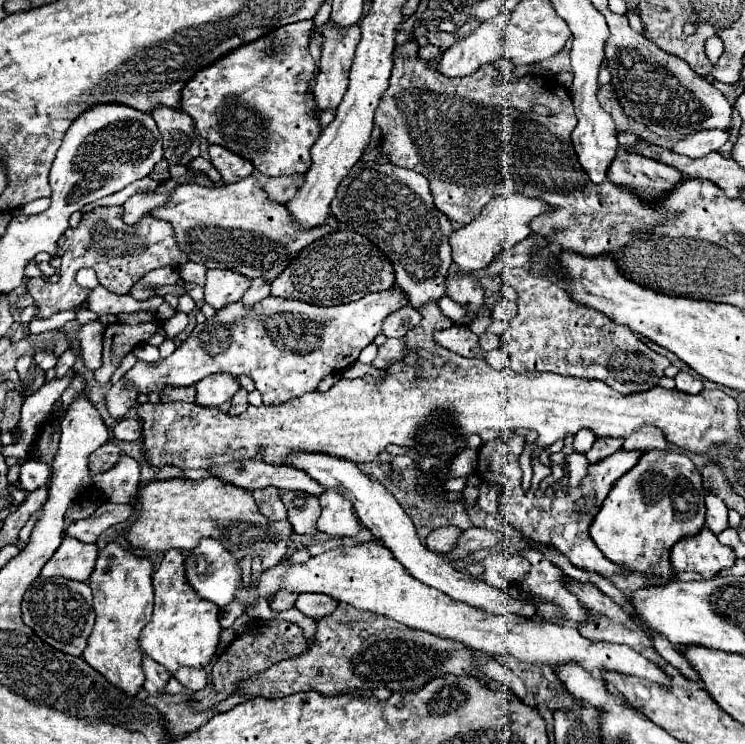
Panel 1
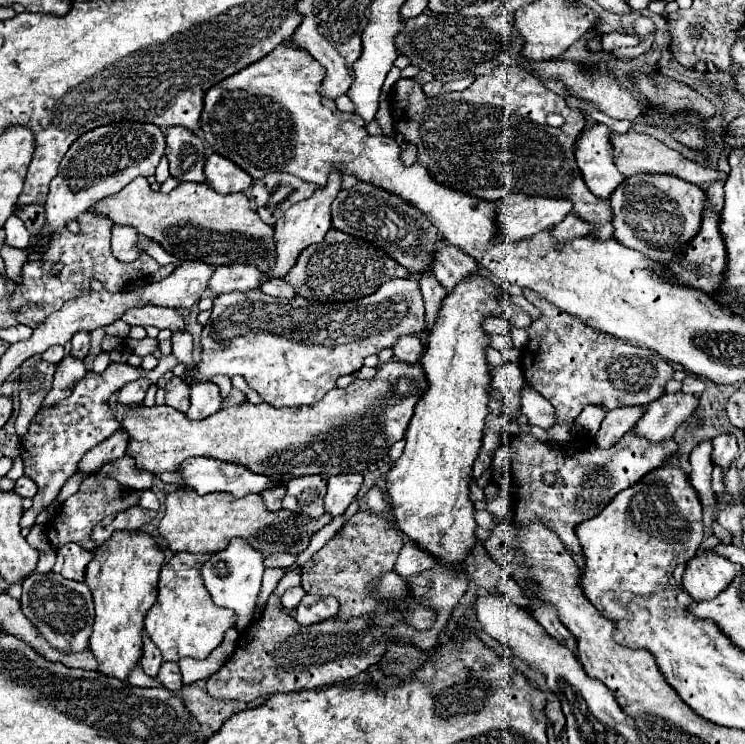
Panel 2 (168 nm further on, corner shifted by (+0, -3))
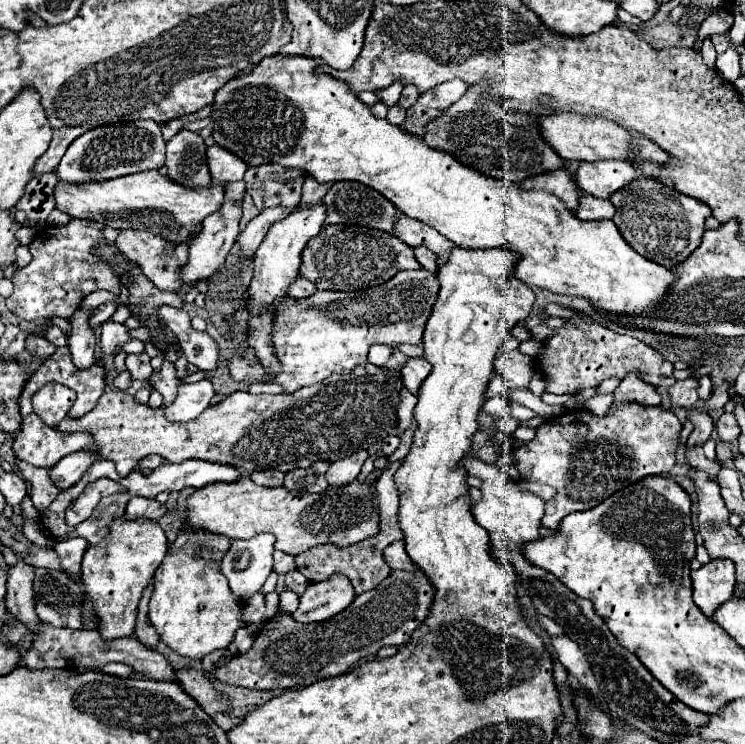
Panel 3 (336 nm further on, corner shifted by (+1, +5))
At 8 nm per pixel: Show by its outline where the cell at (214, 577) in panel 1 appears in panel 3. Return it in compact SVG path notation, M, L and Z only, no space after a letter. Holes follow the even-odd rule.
M258 534L250 540L232 542L220 568L238 600L248 600L264 586L274 564L274 542L276 538L272 534Z

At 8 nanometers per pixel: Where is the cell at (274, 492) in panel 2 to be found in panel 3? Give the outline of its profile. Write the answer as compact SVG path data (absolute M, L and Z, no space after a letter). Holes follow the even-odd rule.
M260 470L260 472L252 472L250 480L258 486L282 486L284 480L284 472L276 472L276 470Z

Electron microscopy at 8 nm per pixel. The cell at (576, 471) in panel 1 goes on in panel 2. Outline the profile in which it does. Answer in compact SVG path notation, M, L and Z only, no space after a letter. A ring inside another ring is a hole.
M527 388L527 396L521 400L521 412L529 418L529 424L537 424L549 430L555 424L555 408L547 398L543 398L537 390Z

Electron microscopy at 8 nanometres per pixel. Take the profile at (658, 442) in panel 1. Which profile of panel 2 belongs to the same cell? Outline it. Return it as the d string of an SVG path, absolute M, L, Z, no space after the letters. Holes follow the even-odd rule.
M663 394L647 406L645 414L635 424L635 434L655 444L665 442L675 434L683 420L693 416L697 404L699 400L693 394Z

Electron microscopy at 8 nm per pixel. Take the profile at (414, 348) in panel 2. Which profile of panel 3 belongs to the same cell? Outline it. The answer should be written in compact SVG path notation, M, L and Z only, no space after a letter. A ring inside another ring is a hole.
M408 358L406 366L402 366L402 380L404 386L412 392L418 394L422 382L426 380L426 376L432 372L432 366L428 364L428 360L424 358Z

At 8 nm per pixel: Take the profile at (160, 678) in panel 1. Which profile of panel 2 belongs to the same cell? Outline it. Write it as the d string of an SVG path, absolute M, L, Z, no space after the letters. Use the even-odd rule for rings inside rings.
M143 634L143 656L141 656L141 660L139 660L143 672L145 672L147 676L155 678L157 672L159 672L159 668L161 668L161 662L163 662L163 660L161 660L161 656L159 656L159 650L155 650L155 644L151 644L151 640Z

